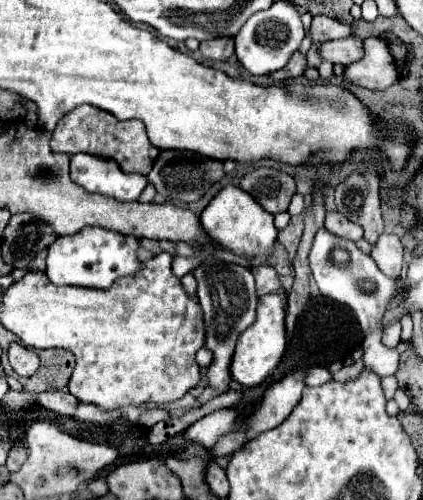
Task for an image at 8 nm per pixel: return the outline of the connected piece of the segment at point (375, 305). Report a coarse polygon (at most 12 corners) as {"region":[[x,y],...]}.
{"region":[[324,228],[310,268],[320,294],[366,330],[364,366],[394,374],[380,320],[396,282],[354,242]]}

